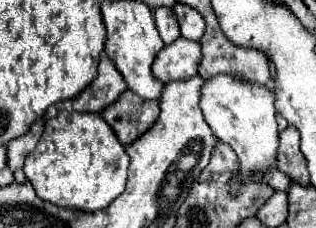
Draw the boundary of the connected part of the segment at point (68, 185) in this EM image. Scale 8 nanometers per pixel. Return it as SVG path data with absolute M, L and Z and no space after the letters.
M59 110L55 118L45 122L41 140L27 156L23 172L41 200L77 210L103 210L125 190L127 168L125 146L99 114Z

